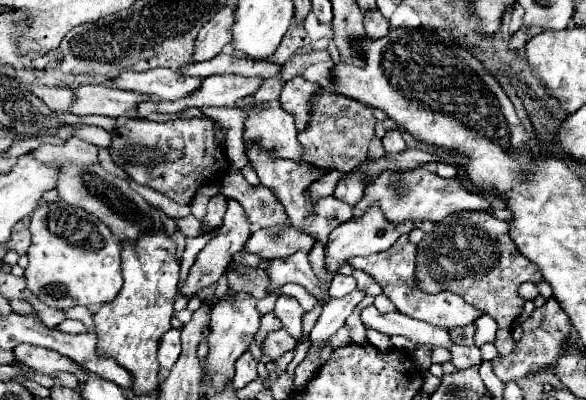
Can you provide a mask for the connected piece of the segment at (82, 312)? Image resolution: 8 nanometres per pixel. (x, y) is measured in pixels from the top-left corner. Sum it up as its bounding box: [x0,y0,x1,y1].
[64,306,95,330]

